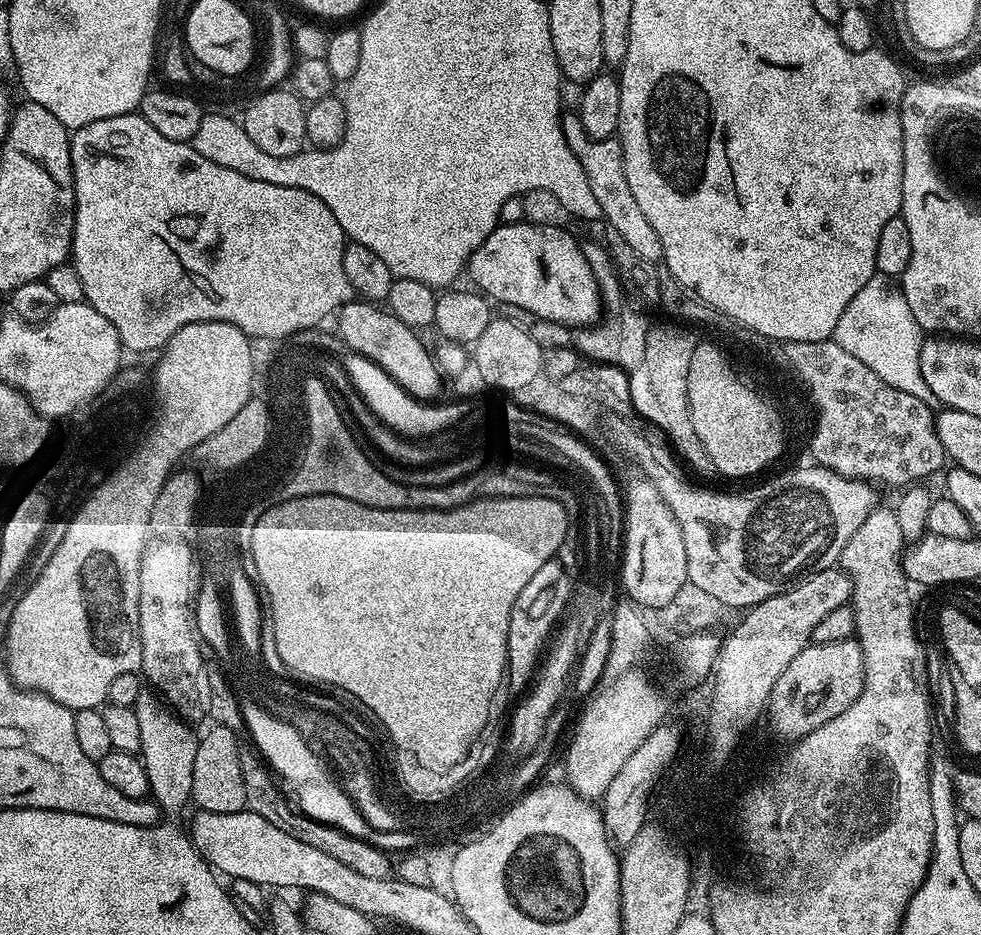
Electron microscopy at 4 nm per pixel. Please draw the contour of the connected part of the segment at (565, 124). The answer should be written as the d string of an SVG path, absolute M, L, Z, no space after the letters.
M565 111L561 115L560 125L570 150L582 162L582 170L586 170L586 182L590 182L590 190L600 207L603 223L618 230L618 234L622 234L623 240L635 250L638 258L653 262L663 261L662 242L658 239L654 226L650 226L646 214L642 214L642 209L638 207L638 202L630 191L630 182L626 182L624 151L619 139L591 140L575 111Z

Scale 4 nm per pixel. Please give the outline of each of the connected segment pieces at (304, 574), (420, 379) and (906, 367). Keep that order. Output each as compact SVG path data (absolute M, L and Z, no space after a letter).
M523 494L485 496L455 505L447 512L378 510L338 495L323 495L297 495L284 504L273 506L269 512L262 514L254 526L250 558L256 567L255 579L263 595L268 595L268 604L272 607L270 615L274 622L274 642L278 642L281 665L304 680L313 680L316 683L313 685L329 684L330 687L341 688L342 691L349 692L354 699L361 700L380 719L388 740L395 737L396 742L409 744L412 752L420 752L420 758L424 754L432 754L430 760L465 760L460 756L460 752L472 752L468 739L481 739L476 734L476 728L483 728L484 724L489 723L488 711L492 708L492 699L506 680L510 610L514 610L514 602L518 594L522 594L526 582L530 582L537 570L546 566L546 562L553 559L569 539L570 519L566 510L550 498Z
M349 302L338 309L335 320L335 331L347 351L362 354L367 360L386 370L386 374L396 379L417 400L428 402L439 397L436 395L440 392L442 373L437 367L433 353L429 350L427 352L416 337L419 335L402 322L398 322L398 318L394 318L391 312L372 302Z
M879 274L870 278L854 298L850 298L850 306L842 310L842 318L838 318L838 326L834 339L842 350L854 354L858 362L866 362L882 382L890 382L898 390L906 390L906 394L914 394L914 398L931 401L933 399L926 378L922 378L920 369L920 346L922 330L906 302L903 291L896 288L891 279Z

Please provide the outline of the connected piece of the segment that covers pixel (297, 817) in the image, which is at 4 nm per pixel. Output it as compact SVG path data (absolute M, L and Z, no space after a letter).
M244 750L240 753L247 811L257 812L262 818L274 822L282 830L286 830L286 834L298 838L298 842L306 842L306 846L315 846L317 850L322 850L322 854L330 854L330 858L338 858L338 862L342 862L342 866L350 866L350 870L355 870L357 874L362 874L366 878L382 878L389 875L390 864L388 868L387 860L389 857L375 845L366 840L359 840L357 837L350 837L327 824L308 819L291 804L292 809L280 797L280 792L276 789L277 781L270 775L265 761L255 751L252 752Z

